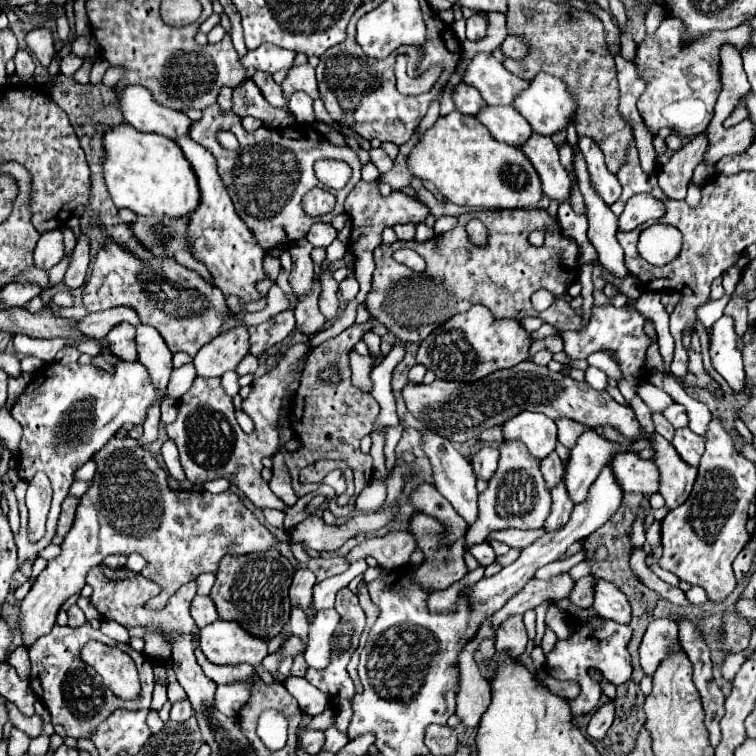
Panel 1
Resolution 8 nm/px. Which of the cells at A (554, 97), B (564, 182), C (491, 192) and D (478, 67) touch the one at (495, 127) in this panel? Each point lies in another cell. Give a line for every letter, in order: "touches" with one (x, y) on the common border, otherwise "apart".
A: touches (524, 118)
B: touches (527, 140)
C: touches (494, 137)
D: touches (499, 105)

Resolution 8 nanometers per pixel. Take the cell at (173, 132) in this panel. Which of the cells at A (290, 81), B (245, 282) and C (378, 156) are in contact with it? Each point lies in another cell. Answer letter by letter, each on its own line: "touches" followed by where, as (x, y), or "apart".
A: apart
B: touches (181, 136)
C: apart

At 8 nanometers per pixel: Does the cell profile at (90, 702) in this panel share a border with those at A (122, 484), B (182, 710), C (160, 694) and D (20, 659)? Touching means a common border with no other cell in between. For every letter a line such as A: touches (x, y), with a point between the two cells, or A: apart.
A: touches (41, 636)
B: apart
C: touches (152, 696)
D: touches (29, 664)

